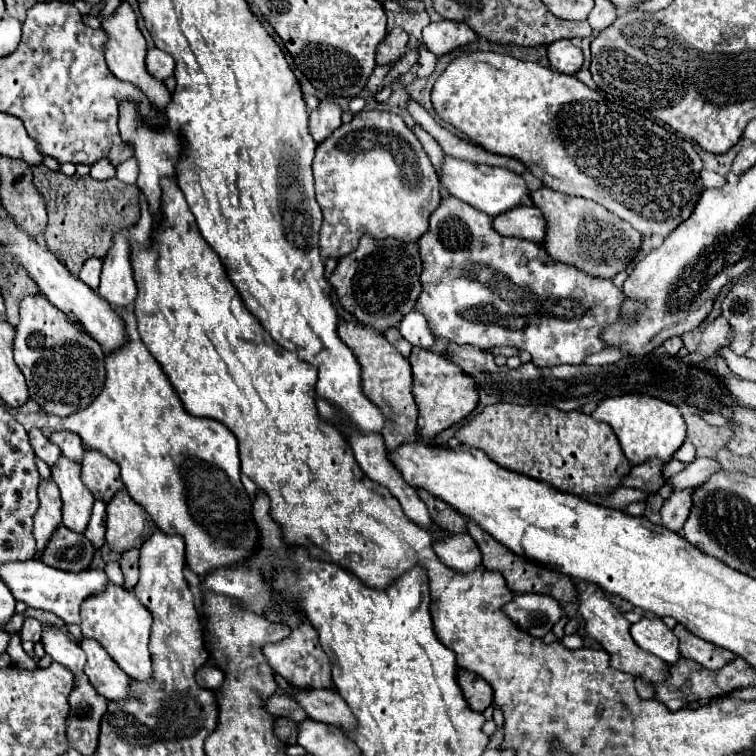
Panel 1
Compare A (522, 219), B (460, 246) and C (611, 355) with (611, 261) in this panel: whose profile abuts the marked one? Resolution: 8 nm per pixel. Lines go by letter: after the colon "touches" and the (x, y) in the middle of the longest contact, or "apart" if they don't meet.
A: touches (543, 217)
B: touches (572, 266)
C: apart

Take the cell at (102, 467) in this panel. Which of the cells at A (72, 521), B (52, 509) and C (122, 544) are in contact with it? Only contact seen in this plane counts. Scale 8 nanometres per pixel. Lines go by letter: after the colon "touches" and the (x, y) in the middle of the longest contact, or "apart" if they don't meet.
A: touches (85, 485)
B: apart
C: touches (114, 495)

